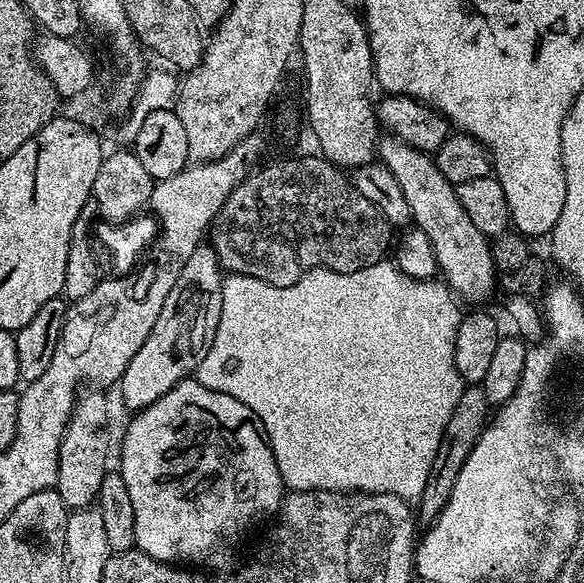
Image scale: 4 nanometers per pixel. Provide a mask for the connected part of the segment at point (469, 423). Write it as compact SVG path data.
M470 385L462 390L460 401L456 401L456 409L452 409L452 417L448 417L448 425L444 425L444 437L440 441L436 461L432 461L432 473L428 473L424 493L416 501L416 515L421 522L423 519L423 524L433 523L444 505L448 505L448 497L452 497L456 477L460 477L460 469L464 469L464 461L468 461L468 453L472 453L476 441L480 441L491 415L492 405L481 385Z

